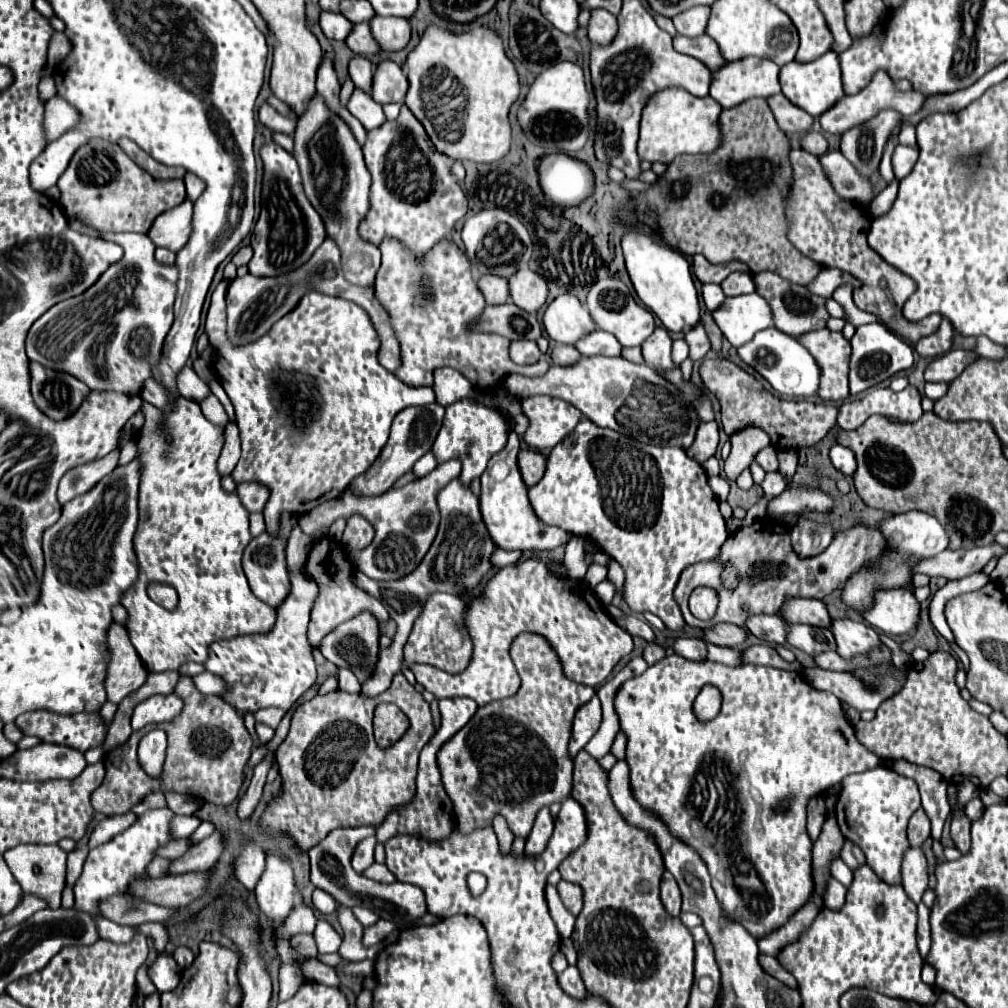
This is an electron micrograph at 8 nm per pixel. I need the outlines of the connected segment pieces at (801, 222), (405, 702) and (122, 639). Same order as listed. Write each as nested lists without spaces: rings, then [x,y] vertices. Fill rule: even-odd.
[[[793,151],[789,161],[793,167],[793,183],[785,201],[785,217],[789,221],[787,239],[793,243],[793,247],[823,267],[837,267],[859,279],[863,285],[853,289],[855,305],[867,313],[877,315],[879,323],[883,323],[903,340],[915,344],[922,337],[933,335],[939,329],[941,315],[933,313],[919,322],[903,319],[901,307],[915,291],[915,283],[907,275],[901,275],[895,267],[889,267],[889,263],[877,257],[877,253],[867,245],[871,219],[859,213],[855,203],[833,195],[833,187],[829,187],[829,179],[825,179],[825,173],[821,171],[819,159],[815,155]]]
[[[397,673],[391,687],[373,699],[341,689],[315,695],[293,713],[291,729],[277,749],[275,761],[283,785],[279,797],[265,811],[261,827],[269,833],[293,837],[303,851],[311,849],[337,827],[377,827],[395,805],[413,799],[417,749],[423,747],[433,733],[429,703],[413,689],[403,673]],[[379,703],[397,705],[409,719],[409,729],[395,743],[393,753],[391,747],[381,749],[373,737],[373,711]]]
[[[113,621],[107,629],[107,649],[109,649],[109,667],[105,675],[107,699],[119,703],[131,691],[141,687],[147,679],[145,667],[141,667],[133,645],[129,643],[123,623]]]

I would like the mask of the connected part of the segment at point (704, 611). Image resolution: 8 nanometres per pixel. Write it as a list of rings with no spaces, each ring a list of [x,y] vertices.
[[[709,589],[695,591],[693,605],[695,605],[695,615],[699,619],[711,619],[713,611],[717,609],[717,595],[713,595],[713,591],[709,591]]]

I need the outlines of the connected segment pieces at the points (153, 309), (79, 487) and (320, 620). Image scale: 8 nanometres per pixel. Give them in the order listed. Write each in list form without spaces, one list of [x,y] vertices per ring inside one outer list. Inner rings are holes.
[[[99,233],[125,249],[119,263],[109,267],[85,293],[59,301],[29,329],[25,353],[29,361],[65,371],[89,389],[107,389],[139,395],[149,369],[161,353],[165,331],[173,323],[173,295],[177,267],[165,267],[153,257],[153,241],[141,233]],[[111,323],[111,339],[109,339]]]
[[[115,449],[97,461],[83,463],[83,465],[77,465],[71,471],[67,471],[59,481],[59,489],[57,489],[59,503],[65,505],[73,497],[87,493],[97,481],[101,481],[105,475],[109,475],[113,471],[113,467],[117,467],[117,459],[119,459],[119,451]]]
[[[323,539],[323,541],[315,543],[313,549],[311,549],[311,553],[309,553],[309,559],[307,559],[307,563],[305,563],[305,573],[307,573],[311,579],[315,579],[317,585],[321,587],[321,595],[317,597],[317,603],[313,605],[311,623],[309,623],[309,641],[311,641],[315,647],[319,645],[319,641],[321,641],[329,631],[333,631],[333,627],[337,627],[337,625],[343,623],[345,619],[351,619],[351,615],[357,615],[357,613],[363,611],[363,609],[369,609],[379,621],[387,621],[387,619],[389,619],[389,613],[385,611],[385,607],[383,607],[377,599],[371,599],[369,593],[357,589],[357,587],[351,583],[351,573],[353,573],[353,571],[351,571],[351,563],[345,559],[343,549],[341,549],[337,543],[329,541],[329,539]],[[319,545],[321,545],[321,549],[325,549],[325,553],[327,553],[325,563],[327,563],[327,571],[329,571],[329,573],[323,573],[323,559],[319,557]]]

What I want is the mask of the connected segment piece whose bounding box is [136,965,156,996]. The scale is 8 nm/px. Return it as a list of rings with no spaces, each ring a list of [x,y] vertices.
[[[147,965],[146,968],[140,968],[138,971],[138,975],[136,975],[137,987],[139,991],[143,993],[144,996],[149,996],[156,991],[155,986],[153,985],[152,981],[149,979],[149,976],[147,975],[147,969]]]

